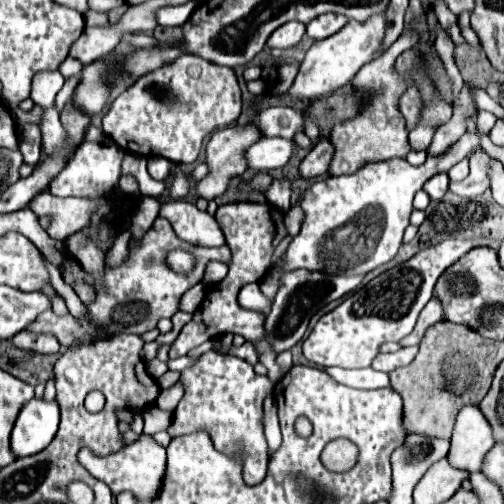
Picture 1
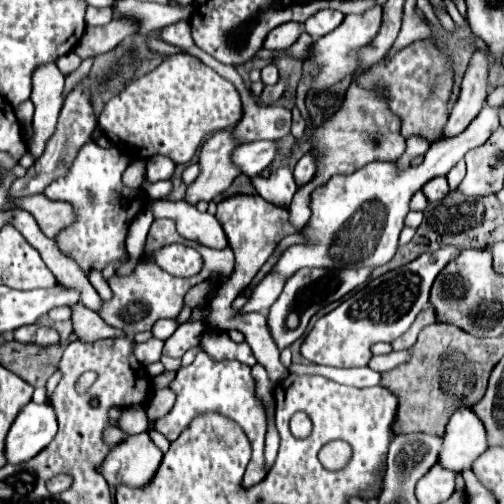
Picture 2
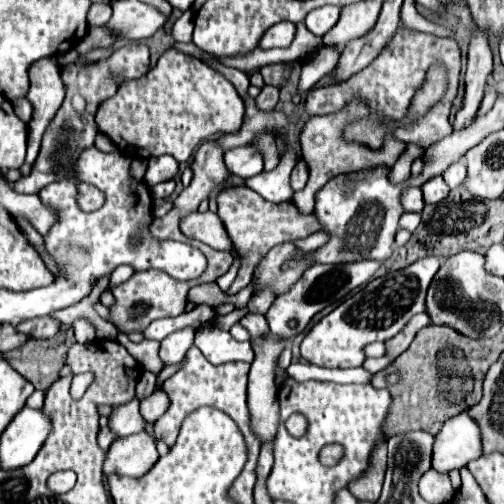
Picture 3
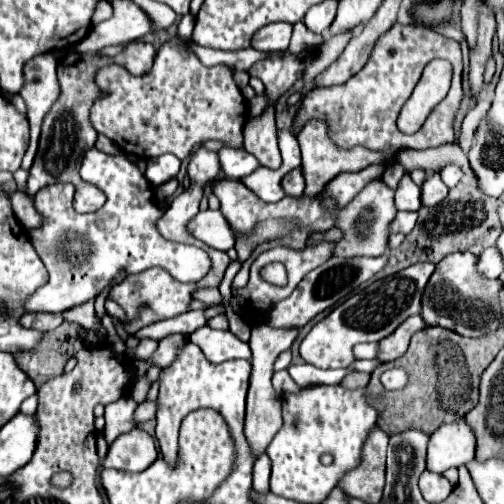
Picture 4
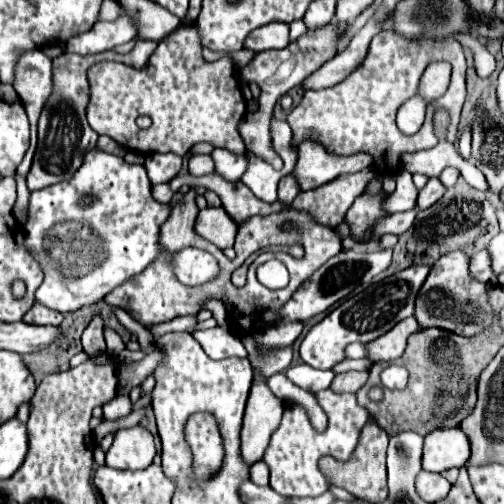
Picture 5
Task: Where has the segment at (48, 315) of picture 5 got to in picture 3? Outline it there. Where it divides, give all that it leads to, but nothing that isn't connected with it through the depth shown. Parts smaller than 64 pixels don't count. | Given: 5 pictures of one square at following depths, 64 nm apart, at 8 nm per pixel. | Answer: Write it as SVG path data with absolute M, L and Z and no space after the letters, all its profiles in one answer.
M34 318L34 320L24 320L16 326L16 330L20 330L22 334L30 336L30 338L52 338L58 332L58 322L52 318Z

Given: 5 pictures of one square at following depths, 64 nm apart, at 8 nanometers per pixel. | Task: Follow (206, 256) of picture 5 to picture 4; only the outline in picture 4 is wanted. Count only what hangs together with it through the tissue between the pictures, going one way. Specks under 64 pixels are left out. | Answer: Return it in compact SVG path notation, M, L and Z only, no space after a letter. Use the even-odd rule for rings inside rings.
M90 148L82 160L80 176L106 194L106 204L92 214L80 214L74 210L72 184L52 184L34 196L36 210L44 216L44 224L38 230L30 230L30 242L44 260L50 280L24 302L24 312L58 314L78 306L98 296L124 268L128 274L138 274L152 266L160 266L178 282L198 282L206 276L210 270L210 258L204 250L170 242L160 236L156 230L156 220L162 216L162 212L158 208L154 190L144 174L126 156L110 156ZM68 236L84 236L84 248L88 248L88 256L84 256L80 264L72 264Z

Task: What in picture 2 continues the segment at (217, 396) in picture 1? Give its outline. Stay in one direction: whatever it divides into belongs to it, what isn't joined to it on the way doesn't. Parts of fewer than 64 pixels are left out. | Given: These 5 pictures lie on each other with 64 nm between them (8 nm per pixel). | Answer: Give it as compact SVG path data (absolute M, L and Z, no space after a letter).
M200 352L196 360L190 366L184 366L184 370L176 372L176 378L172 380L170 388L176 392L176 404L174 408L156 422L156 430L162 432L168 440L176 440L184 426L188 426L196 416L204 412L218 412L220 416L236 422L244 434L248 436L252 444L252 458L246 466L244 474L244 488L250 488L264 480L264 434L266 434L266 414L260 404L260 398L256 396L256 382L252 380L250 366L240 364L236 360L212 360L206 352Z

